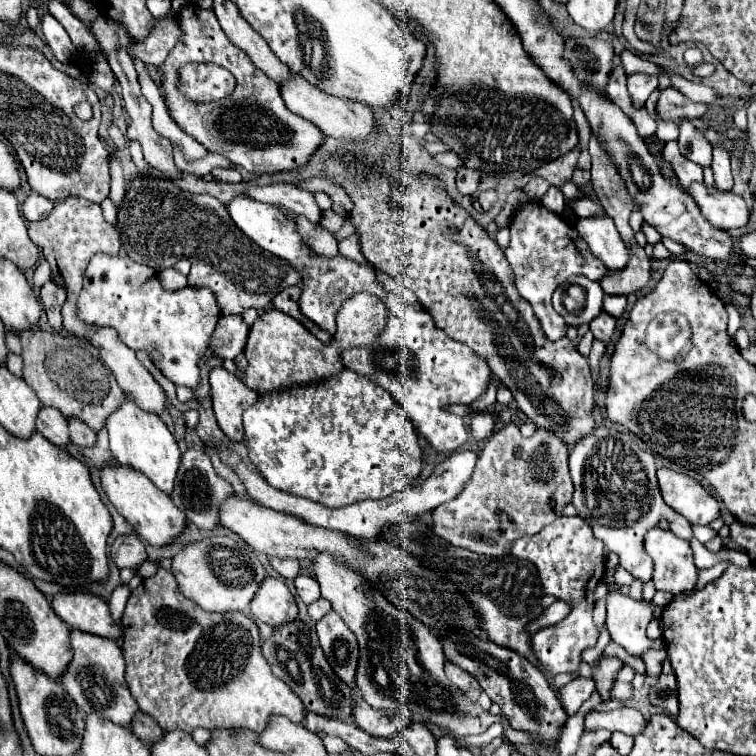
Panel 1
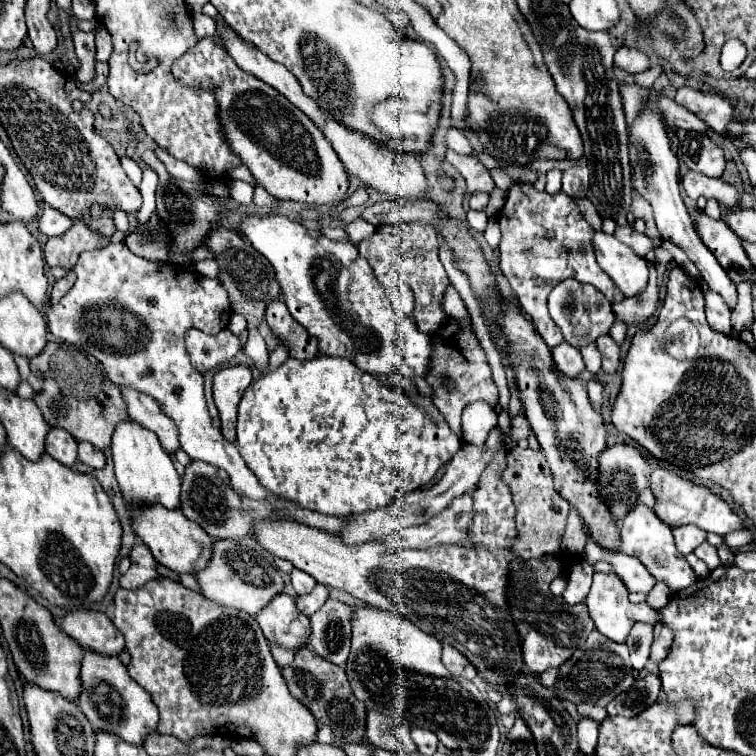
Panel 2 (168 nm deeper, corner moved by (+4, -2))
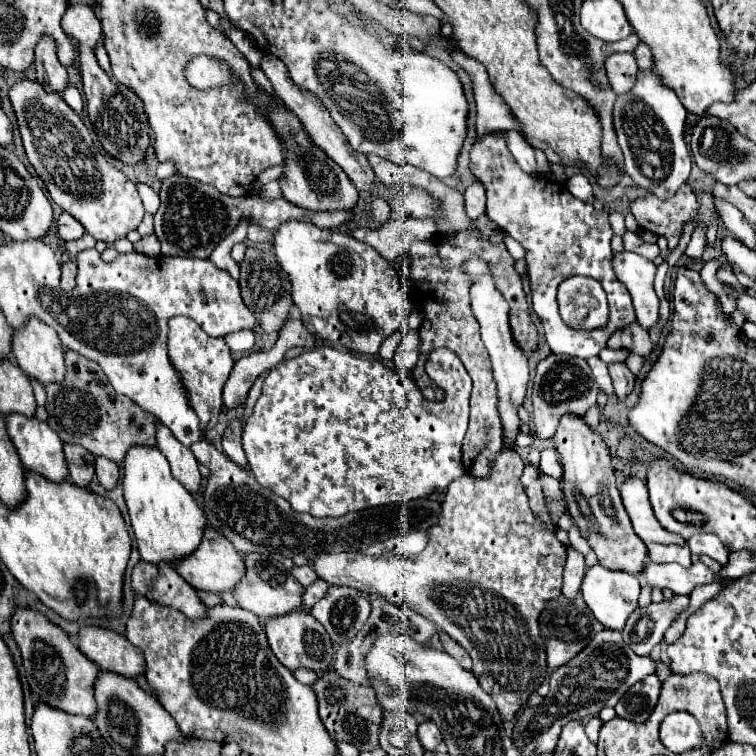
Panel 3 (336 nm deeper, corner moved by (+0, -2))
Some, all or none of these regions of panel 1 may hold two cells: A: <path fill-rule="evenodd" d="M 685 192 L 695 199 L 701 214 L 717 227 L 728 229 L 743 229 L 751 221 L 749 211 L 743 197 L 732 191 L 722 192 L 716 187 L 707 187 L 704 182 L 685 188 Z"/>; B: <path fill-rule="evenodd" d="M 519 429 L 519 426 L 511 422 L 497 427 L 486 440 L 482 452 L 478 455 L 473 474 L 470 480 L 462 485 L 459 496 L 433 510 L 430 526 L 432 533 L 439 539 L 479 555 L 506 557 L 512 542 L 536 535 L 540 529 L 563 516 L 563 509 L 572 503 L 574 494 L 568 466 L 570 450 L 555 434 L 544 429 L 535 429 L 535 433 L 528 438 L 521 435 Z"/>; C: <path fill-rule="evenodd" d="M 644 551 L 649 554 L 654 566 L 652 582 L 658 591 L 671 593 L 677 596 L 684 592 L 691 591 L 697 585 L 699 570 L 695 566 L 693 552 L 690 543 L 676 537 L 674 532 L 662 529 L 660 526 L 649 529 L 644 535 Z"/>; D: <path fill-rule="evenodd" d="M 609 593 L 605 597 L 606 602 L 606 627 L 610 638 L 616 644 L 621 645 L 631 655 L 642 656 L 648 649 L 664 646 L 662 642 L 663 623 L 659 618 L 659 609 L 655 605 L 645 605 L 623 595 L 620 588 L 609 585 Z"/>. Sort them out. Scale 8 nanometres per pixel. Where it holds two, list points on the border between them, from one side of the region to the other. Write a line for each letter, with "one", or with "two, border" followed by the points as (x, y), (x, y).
A: one
B: one
C: one
D: two, border (658, 617), (655, 617), (645, 628), (645, 634), (651, 639), (661, 640)

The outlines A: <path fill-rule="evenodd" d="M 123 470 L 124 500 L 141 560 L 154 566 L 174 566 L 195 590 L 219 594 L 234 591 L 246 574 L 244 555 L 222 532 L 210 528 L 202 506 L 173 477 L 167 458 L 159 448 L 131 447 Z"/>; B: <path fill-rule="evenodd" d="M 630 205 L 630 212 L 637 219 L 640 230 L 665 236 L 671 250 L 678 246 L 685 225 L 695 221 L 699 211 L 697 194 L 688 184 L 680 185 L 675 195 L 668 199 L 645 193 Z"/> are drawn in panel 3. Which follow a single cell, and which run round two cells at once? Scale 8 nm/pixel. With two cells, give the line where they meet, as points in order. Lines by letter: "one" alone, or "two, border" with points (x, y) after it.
A: two, border (209, 528), (204, 532), (199, 544), (192, 553), (179, 559), (174, 566)
B: one

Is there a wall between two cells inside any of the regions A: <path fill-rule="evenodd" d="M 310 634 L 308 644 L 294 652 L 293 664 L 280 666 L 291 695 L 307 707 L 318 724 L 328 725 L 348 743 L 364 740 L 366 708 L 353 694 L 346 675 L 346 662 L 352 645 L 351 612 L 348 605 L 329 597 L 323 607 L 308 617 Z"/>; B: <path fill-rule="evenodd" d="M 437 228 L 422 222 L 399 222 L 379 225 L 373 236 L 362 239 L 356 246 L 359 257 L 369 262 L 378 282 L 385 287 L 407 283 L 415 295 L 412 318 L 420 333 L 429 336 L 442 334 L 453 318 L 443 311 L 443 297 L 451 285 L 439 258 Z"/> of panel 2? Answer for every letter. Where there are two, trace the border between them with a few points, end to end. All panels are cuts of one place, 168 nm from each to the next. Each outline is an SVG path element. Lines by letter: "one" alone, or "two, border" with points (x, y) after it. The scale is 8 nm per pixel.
A: two, border (308, 644), (316, 654), (338, 666), (344, 667)
B: one

